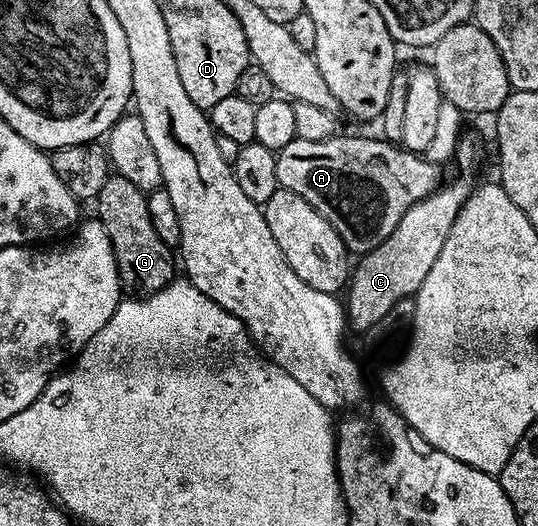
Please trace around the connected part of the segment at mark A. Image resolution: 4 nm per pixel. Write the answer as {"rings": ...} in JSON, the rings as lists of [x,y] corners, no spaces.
{"rings":[[[338,134],[323,142],[303,142],[292,140],[277,151],[275,174],[280,187],[291,190],[291,194],[299,194],[303,202],[311,202],[331,226],[335,226],[335,234],[343,238],[346,248],[353,254],[364,254],[375,250],[395,226],[399,226],[399,218],[411,210],[417,202],[432,195],[443,183],[442,165],[433,164],[424,155],[408,152],[384,138],[372,140],[369,136],[344,136]]]}

